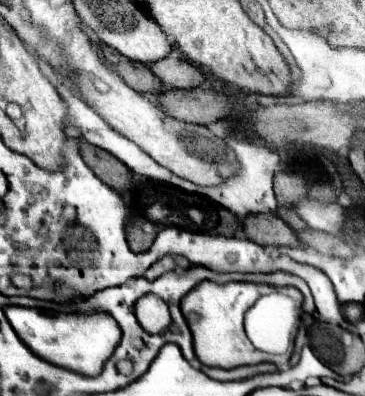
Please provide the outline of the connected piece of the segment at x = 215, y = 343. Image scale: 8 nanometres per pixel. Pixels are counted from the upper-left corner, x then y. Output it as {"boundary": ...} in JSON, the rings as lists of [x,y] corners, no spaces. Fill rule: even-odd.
{"boundary":[[[202,280],[196,290],[190,290],[182,302],[180,310],[192,330],[192,342],[194,342],[194,352],[198,360],[204,366],[216,366],[216,368],[238,368],[246,364],[260,364],[260,362],[274,362],[278,366],[284,366],[288,362],[288,354],[284,356],[274,356],[260,352],[252,346],[244,332],[244,314],[246,310],[262,296],[270,292],[296,292],[296,300],[302,302],[302,296],[296,288],[286,286],[286,288],[276,288],[270,284],[254,284],[254,282],[228,282],[228,284],[216,284],[210,280]]]}

